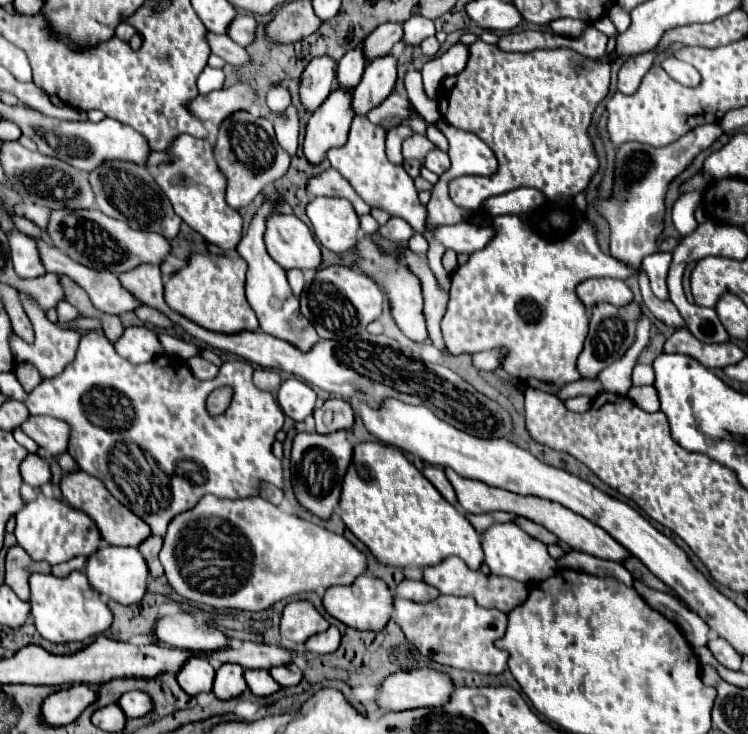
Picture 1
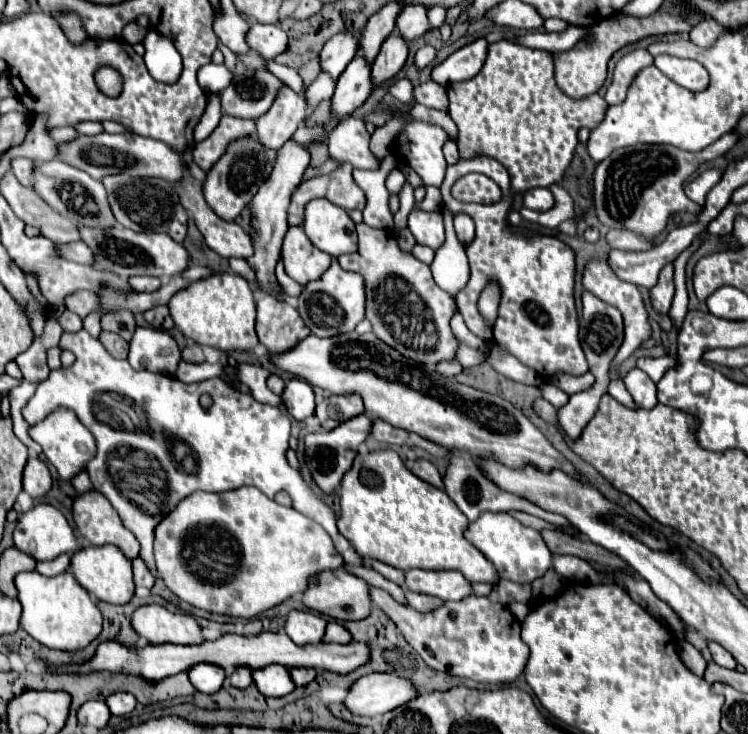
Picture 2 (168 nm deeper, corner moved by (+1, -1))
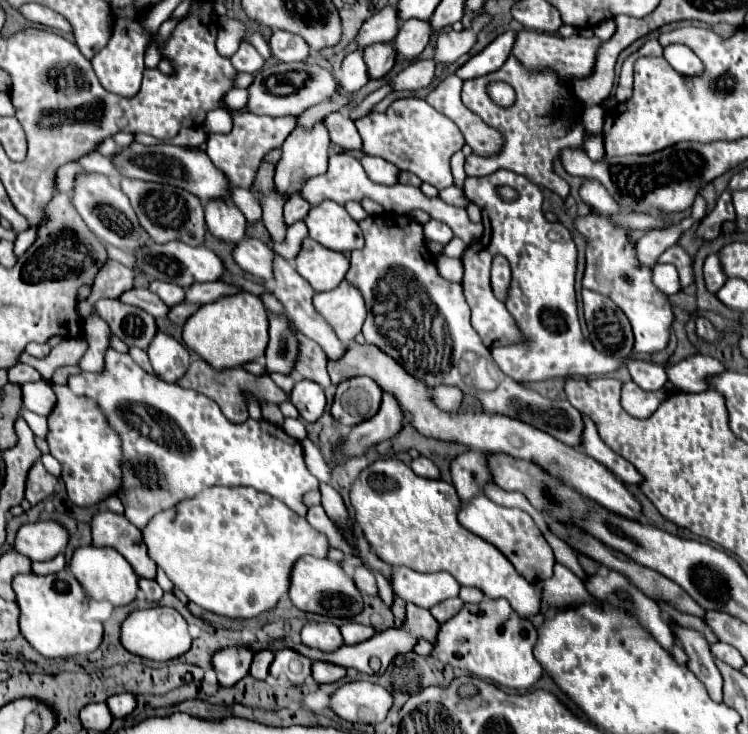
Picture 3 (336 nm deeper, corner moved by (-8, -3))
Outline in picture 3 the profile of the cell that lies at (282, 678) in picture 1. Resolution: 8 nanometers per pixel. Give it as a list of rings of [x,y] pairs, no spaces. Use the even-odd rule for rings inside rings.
[[[314,662],[312,664],[312,676],[320,684],[336,682],[336,680],[344,678],[344,674],[346,674],[346,670],[342,666],[332,666],[332,664],[326,664],[326,662]]]

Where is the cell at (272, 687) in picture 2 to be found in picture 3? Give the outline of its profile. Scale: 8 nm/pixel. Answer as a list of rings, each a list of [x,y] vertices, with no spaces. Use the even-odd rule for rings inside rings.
[[[282,648],[278,650],[274,662],[270,664],[270,676],[274,678],[288,678],[294,686],[302,686],[304,680],[310,676],[310,660],[304,658],[302,654]]]

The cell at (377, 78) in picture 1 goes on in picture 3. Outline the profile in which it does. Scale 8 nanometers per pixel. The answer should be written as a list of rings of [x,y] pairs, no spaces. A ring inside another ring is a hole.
[[[410,20],[410,22],[404,22],[400,26],[398,36],[394,38],[392,46],[394,46],[394,50],[398,50],[400,58],[414,60],[426,48],[430,34],[432,34],[432,28],[430,28],[428,22]]]

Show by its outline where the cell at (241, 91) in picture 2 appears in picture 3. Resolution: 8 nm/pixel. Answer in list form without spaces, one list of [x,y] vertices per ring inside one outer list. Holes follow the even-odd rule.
[[[292,62],[292,64],[274,64],[264,66],[256,72],[252,86],[248,88],[248,104],[246,108],[254,114],[268,114],[268,116],[298,116],[306,108],[332,98],[336,92],[336,82],[330,70],[324,70],[316,64]]]

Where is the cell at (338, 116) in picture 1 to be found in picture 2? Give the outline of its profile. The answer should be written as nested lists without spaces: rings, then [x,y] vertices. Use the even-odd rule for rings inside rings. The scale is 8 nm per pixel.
[[[355,56],[345,72],[337,78],[337,88],[333,94],[333,114],[339,118],[351,116],[351,112],[361,106],[373,90],[371,62],[363,56]]]

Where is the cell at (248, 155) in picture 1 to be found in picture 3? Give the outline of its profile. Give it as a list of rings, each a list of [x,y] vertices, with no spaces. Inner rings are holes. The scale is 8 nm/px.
[[[214,198],[206,204],[208,230],[226,242],[240,242],[246,230],[246,218],[230,198]]]

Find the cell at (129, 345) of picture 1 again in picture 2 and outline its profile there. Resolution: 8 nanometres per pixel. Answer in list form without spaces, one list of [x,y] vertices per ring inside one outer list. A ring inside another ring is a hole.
[[[153,326],[137,328],[129,348],[129,364],[133,368],[175,376],[179,362],[181,350],[165,330],[155,330]]]

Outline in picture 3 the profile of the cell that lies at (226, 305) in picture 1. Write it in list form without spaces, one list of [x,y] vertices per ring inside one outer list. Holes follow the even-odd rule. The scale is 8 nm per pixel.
[[[238,292],[232,298],[220,298],[218,302],[204,304],[194,312],[182,332],[184,344],[200,354],[214,368],[234,368],[264,354],[268,344],[268,314],[262,300],[252,292]]]

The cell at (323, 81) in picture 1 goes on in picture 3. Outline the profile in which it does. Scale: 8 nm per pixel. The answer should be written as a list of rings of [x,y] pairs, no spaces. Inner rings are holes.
[[[386,6],[362,24],[362,30],[358,32],[358,38],[354,38],[354,42],[358,44],[358,48],[370,46],[370,42],[392,42],[398,34],[398,28],[400,22],[396,16],[396,8]]]

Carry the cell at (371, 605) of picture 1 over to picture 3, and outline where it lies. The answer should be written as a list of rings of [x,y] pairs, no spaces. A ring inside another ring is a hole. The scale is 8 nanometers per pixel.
[[[306,556],[296,562],[290,578],[290,598],[294,606],[298,606],[304,612],[334,616],[334,618],[348,618],[348,620],[360,614],[364,608],[362,594],[354,586],[354,580],[346,576],[342,566],[328,558],[314,558],[314,556]]]

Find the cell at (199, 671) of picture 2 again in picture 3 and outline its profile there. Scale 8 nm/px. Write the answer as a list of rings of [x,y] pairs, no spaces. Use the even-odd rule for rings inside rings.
[[[230,646],[212,656],[212,668],[218,676],[218,684],[222,688],[234,686],[238,680],[242,680],[248,674],[250,662],[252,662],[254,652],[240,648],[240,646]]]

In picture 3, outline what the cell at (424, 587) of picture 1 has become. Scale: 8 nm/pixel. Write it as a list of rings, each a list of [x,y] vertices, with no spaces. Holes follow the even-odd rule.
[[[450,598],[450,600],[446,600],[446,602],[438,602],[438,606],[432,606],[430,608],[430,612],[432,612],[432,616],[438,620],[438,622],[444,622],[444,620],[448,620],[448,618],[452,618],[460,608],[462,608],[462,600],[460,598]]]

